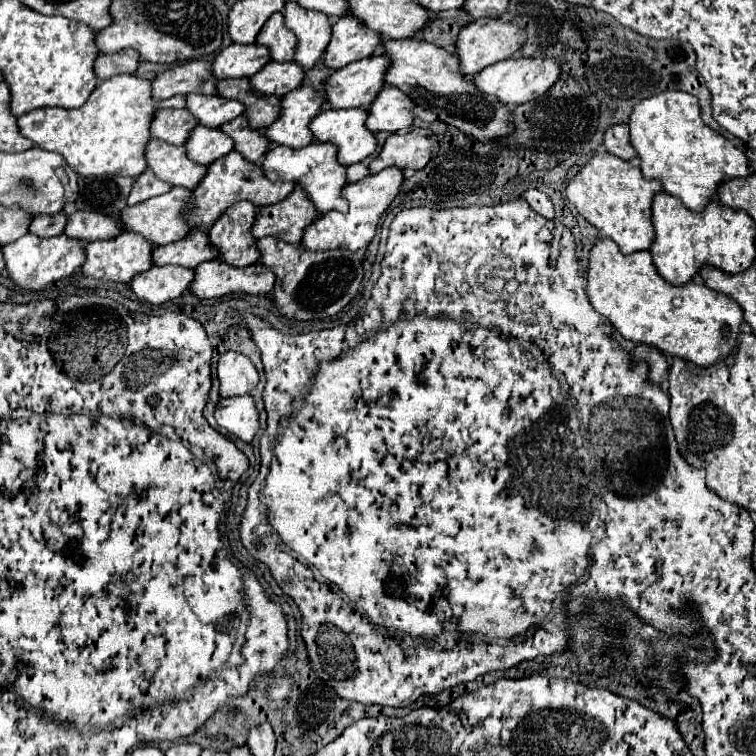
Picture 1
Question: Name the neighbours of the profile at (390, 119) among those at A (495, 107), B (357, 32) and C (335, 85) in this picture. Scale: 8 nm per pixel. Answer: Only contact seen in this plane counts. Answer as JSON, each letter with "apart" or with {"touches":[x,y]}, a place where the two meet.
{"A":{"touches":[402,91]},"B":"apart","C":{"touches":[375,97]}}

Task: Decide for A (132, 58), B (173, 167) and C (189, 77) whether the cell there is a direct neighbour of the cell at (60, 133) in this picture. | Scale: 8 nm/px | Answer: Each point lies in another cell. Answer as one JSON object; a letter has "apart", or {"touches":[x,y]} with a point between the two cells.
{"A":{"touches":[115,75]},"B":{"touches":[143,153]},"C":{"touches":[163,99]}}

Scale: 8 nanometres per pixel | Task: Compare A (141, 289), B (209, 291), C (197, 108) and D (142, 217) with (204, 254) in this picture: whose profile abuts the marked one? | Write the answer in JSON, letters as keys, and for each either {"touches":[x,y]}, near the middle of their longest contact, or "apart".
{"A":{"touches":[173,264]},"B":{"touches":[204,261]},"C":"apart","D":{"touches":[172,241]}}

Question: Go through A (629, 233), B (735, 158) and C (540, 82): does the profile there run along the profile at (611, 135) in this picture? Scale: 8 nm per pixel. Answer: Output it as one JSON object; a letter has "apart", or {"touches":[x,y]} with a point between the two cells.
{"A":{"touches":[616,156]},"B":{"touches":[630,140]},"C":"apart"}

